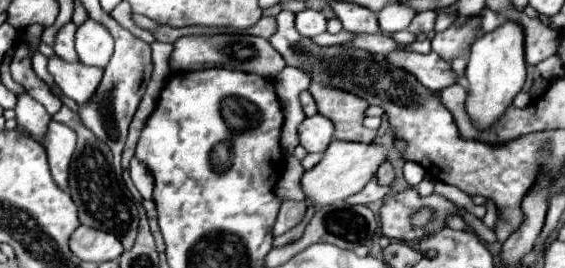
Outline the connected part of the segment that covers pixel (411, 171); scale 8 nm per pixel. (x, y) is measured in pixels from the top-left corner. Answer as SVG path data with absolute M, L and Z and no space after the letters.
M407 161L403 167L403 175L410 186L417 186L424 178L426 170L418 163Z

